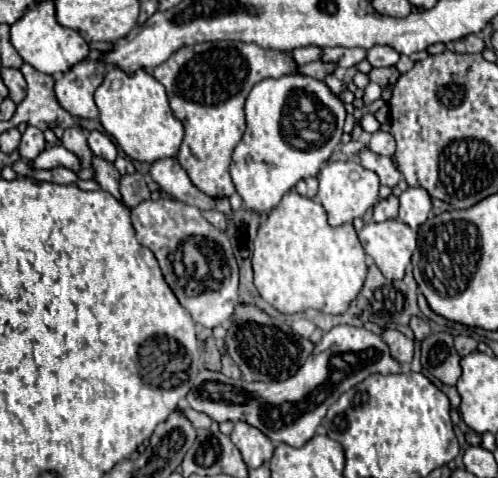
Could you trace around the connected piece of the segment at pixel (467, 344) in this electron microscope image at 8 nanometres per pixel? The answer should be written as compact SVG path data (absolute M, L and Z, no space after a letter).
M456 336L454 346L456 346L456 352L458 352L460 356L468 356L470 352L476 350L478 342L476 342L474 338L470 338L470 336Z

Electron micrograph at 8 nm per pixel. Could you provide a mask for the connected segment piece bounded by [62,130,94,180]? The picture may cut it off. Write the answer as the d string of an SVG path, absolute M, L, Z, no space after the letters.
M64 130L64 136L62 136L62 146L70 152L74 152L80 162L82 162L82 170L78 172L78 178L82 180L88 180L88 178L94 178L94 168L92 168L92 150L88 148L88 142L86 142L86 134L82 130Z

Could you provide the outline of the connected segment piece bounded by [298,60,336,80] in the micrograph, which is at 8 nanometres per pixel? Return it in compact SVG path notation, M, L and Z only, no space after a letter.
M316 60L316 62L310 62L310 64L298 66L298 70L300 70L302 74L308 74L308 76L320 78L320 80L324 80L324 76L330 74L334 68L336 68L336 64L326 64L326 62L322 62L322 60Z

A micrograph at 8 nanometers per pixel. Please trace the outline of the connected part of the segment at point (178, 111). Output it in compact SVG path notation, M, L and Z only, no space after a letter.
M244 42L186 46L154 68L152 76L166 88L172 114L184 124L184 140L176 160L200 192L210 198L228 198L236 192L228 168L232 150L240 142L240 134L244 134L244 98L256 82L292 72L296 72L296 64L290 54Z

